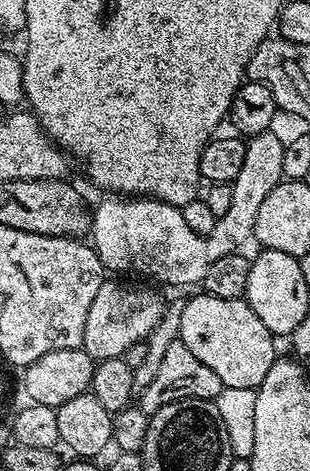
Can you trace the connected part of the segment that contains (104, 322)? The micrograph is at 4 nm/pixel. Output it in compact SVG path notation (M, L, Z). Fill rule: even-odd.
M106 279L99 287L87 311L87 327L83 327L83 347L94 362L120 357L131 343L146 340L160 321L166 302L153 289L141 285L124 285L121 279ZM117 280L117 281L113 281Z

